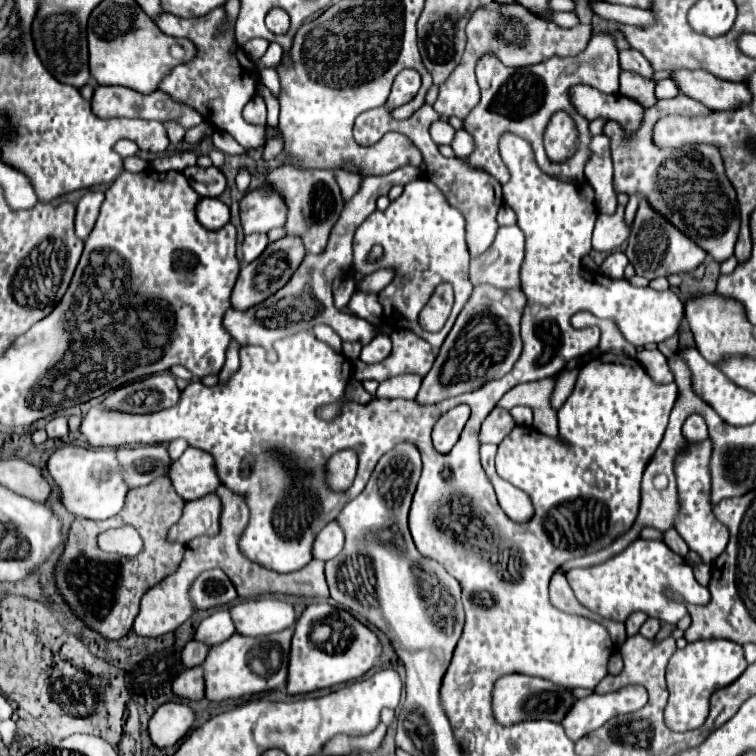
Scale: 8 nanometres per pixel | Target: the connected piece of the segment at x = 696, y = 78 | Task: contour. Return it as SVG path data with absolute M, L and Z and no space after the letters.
M686 68L672 70L670 76L676 80L676 86L682 94L702 102L710 110L730 110L750 102L750 92L746 84L720 80L708 72Z

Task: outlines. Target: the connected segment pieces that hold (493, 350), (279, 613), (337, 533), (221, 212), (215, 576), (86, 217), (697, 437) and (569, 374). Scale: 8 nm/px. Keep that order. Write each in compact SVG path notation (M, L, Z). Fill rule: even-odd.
M490 284L474 286L466 308L446 336L432 370L422 378L416 402L436 404L444 398L478 390L490 378L502 378L504 372L510 372L522 352L520 316L524 306L526 296L522 290L498 290Z
M252 598L230 608L236 634L242 636L266 636L286 630L294 624L294 608L288 602L276 598Z
M330 522L330 524L324 526L324 528L320 530L320 534L316 536L312 556L314 556L316 560L328 562L328 560L332 560L334 556L340 554L342 546L344 546L344 532L342 532L342 528L340 528L336 522Z
M202 198L196 204L196 218L208 230L218 230L230 220L230 208L218 198Z
M220 568L202 572L194 580L194 584L188 592L190 592L190 600L196 606L196 610L218 608L218 606L224 606L224 604L236 600L236 596L238 596L232 582Z
M90 190L80 198L76 206L76 236L78 238L86 240L88 234L92 232L102 200L104 200L104 194L100 190Z
M689 416L682 426L682 434L688 442L702 442L708 438L708 434L698 434L698 426L704 426L698 416Z
M574 368L574 370L562 370L562 372L556 376L556 388L554 388L554 394L552 394L552 406L554 406L556 410L558 410L558 408L564 404L564 400L570 396L578 372L580 372L578 368Z

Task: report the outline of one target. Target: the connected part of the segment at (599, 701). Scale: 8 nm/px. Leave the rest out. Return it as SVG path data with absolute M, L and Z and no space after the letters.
M638 685L624 686L604 696L590 694L586 698L576 700L572 712L568 712L568 716L564 716L560 724L570 736L570 740L578 740L613 717L638 711L647 702L646 689Z

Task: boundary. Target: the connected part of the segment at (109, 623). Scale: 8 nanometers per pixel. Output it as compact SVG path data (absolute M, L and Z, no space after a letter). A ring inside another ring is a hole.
M158 476L148 486L130 488L124 508L116 516L100 522L74 520L70 524L62 556L54 566L54 578L60 596L64 598L64 602L70 606L70 610L78 620L82 620L88 628L92 628L106 640L120 640L130 632L134 618L138 616L144 586L146 590L156 586L160 580L170 576L182 562L184 546L170 544L166 540L170 526L180 520L182 508L184 500L172 488L170 478ZM124 524L132 524L144 540L144 550L136 558L106 554L96 544L96 536L102 530Z

